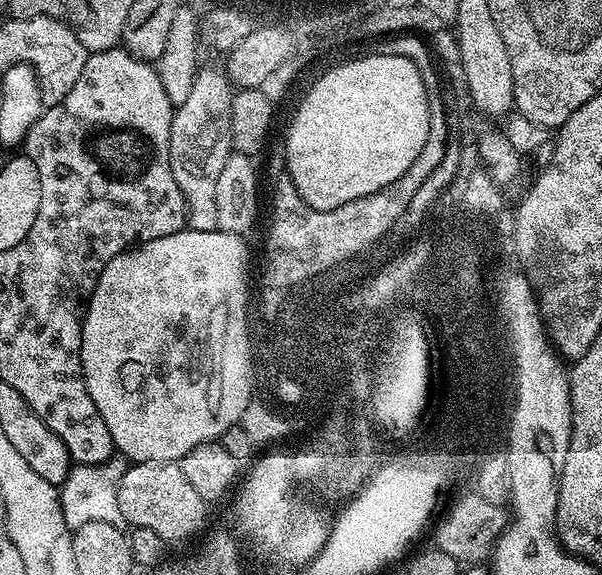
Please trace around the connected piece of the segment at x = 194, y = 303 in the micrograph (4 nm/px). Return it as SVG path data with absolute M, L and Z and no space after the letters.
M183 230L127 248L112 258L108 266L104 266L86 305L86 318L82 321L82 376L92 402L96 402L100 418L104 418L104 426L108 426L108 434L112 434L115 449L127 461L161 464L180 462L197 444L217 441L229 428L235 427L255 399L256 364L252 359L252 328L246 325L246 299L250 296L250 288L246 285L248 270L242 264L242 245L245 242L237 232Z

